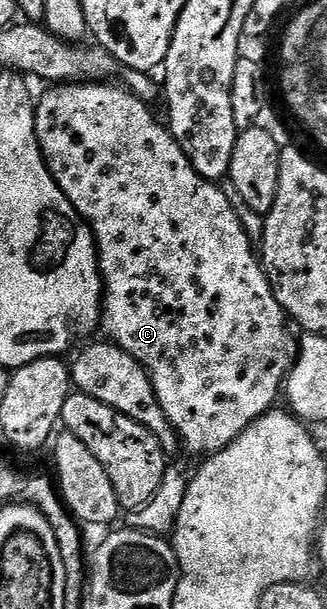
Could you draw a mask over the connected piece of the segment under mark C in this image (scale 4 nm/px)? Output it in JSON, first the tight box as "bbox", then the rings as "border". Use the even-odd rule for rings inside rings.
{"bbox":[35,82,297,458],"border":[[[88,82],[85,84],[61,84],[58,86],[48,87],[48,92],[43,97],[38,97],[35,105],[35,133],[37,134],[37,142],[39,149],[43,152],[43,157],[47,163],[48,170],[51,171],[51,176],[57,182],[57,186],[65,194],[65,198],[69,198],[71,205],[79,211],[80,216],[87,221],[92,236],[95,237],[95,246],[99,254],[99,274],[103,278],[103,299],[101,301],[101,328],[102,331],[107,331],[110,343],[116,344],[119,348],[124,348],[130,356],[141,365],[149,374],[149,378],[153,382],[153,390],[157,394],[157,402],[161,402],[161,410],[165,410],[165,418],[173,426],[173,430],[178,434],[182,447],[188,448],[193,455],[198,458],[206,458],[213,455],[215,452],[225,450],[225,446],[229,446],[241,433],[248,428],[249,425],[257,418],[261,418],[265,413],[272,411],[276,407],[275,399],[280,399],[281,389],[284,387],[292,364],[295,361],[297,344],[289,333],[287,333],[287,324],[289,325],[289,317],[284,312],[281,305],[277,302],[277,298],[273,294],[271,284],[267,280],[267,275],[263,273],[260,257],[251,247],[253,241],[247,236],[245,230],[242,229],[241,222],[238,221],[237,214],[234,213],[233,207],[222,193],[218,183],[201,178],[201,174],[197,174],[197,170],[189,162],[189,158],[181,150],[178,142],[172,138],[170,131],[162,123],[161,125],[155,121],[155,116],[150,112],[148,105],[144,101],[138,100],[133,93],[127,91],[122,86],[116,86],[111,82]]]}

